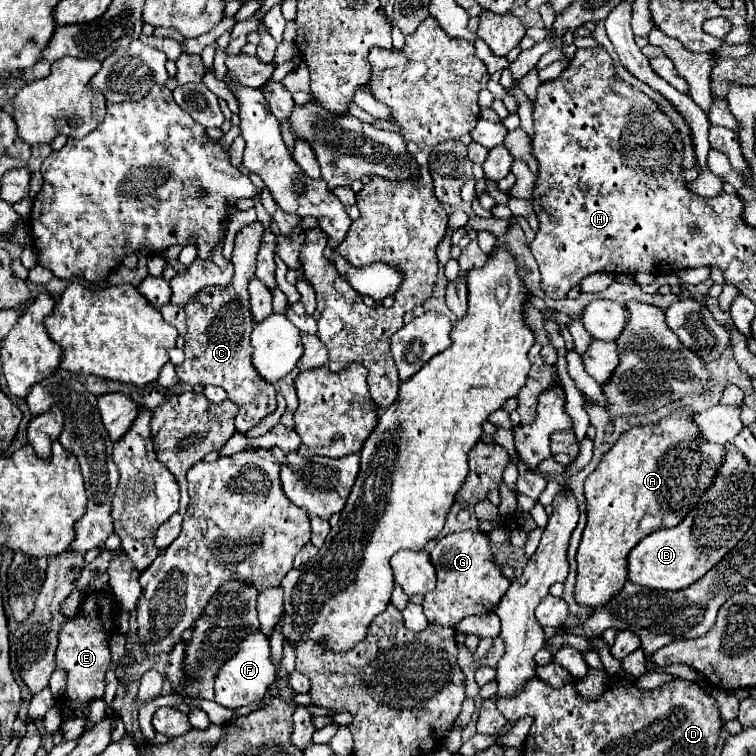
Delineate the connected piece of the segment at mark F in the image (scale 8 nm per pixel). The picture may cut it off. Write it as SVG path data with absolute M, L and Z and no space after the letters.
M252 630L236 648L236 654L224 662L224 666L218 670L214 680L216 690L216 702L226 708L240 708L244 704L252 704L254 700L260 700L268 686L276 680L276 664L272 660L270 652L270 638L262 634L260 630Z

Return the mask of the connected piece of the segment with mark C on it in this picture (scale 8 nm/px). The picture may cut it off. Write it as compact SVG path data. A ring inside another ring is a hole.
M252 222L244 226L236 234L234 244L234 278L226 288L208 286L200 290L188 304L186 304L186 324L188 332L184 336L186 346L184 354L186 360L176 368L180 384L190 386L220 386L226 390L228 400L238 404L240 412L236 414L236 430L246 432L256 426L266 414L276 410L276 390L270 382L266 382L252 364L252 342L250 334L254 328L254 314L250 310L250 294L248 294L248 280L254 276L256 270L256 252L260 246L260 232L264 232L262 222Z

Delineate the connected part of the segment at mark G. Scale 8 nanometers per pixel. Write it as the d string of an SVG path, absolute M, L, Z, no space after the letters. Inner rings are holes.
M454 532L438 540L430 550L430 560L438 574L434 590L424 594L424 614L430 624L456 626L466 616L486 614L496 608L500 598L506 594L510 582L490 562L490 548L480 532Z

